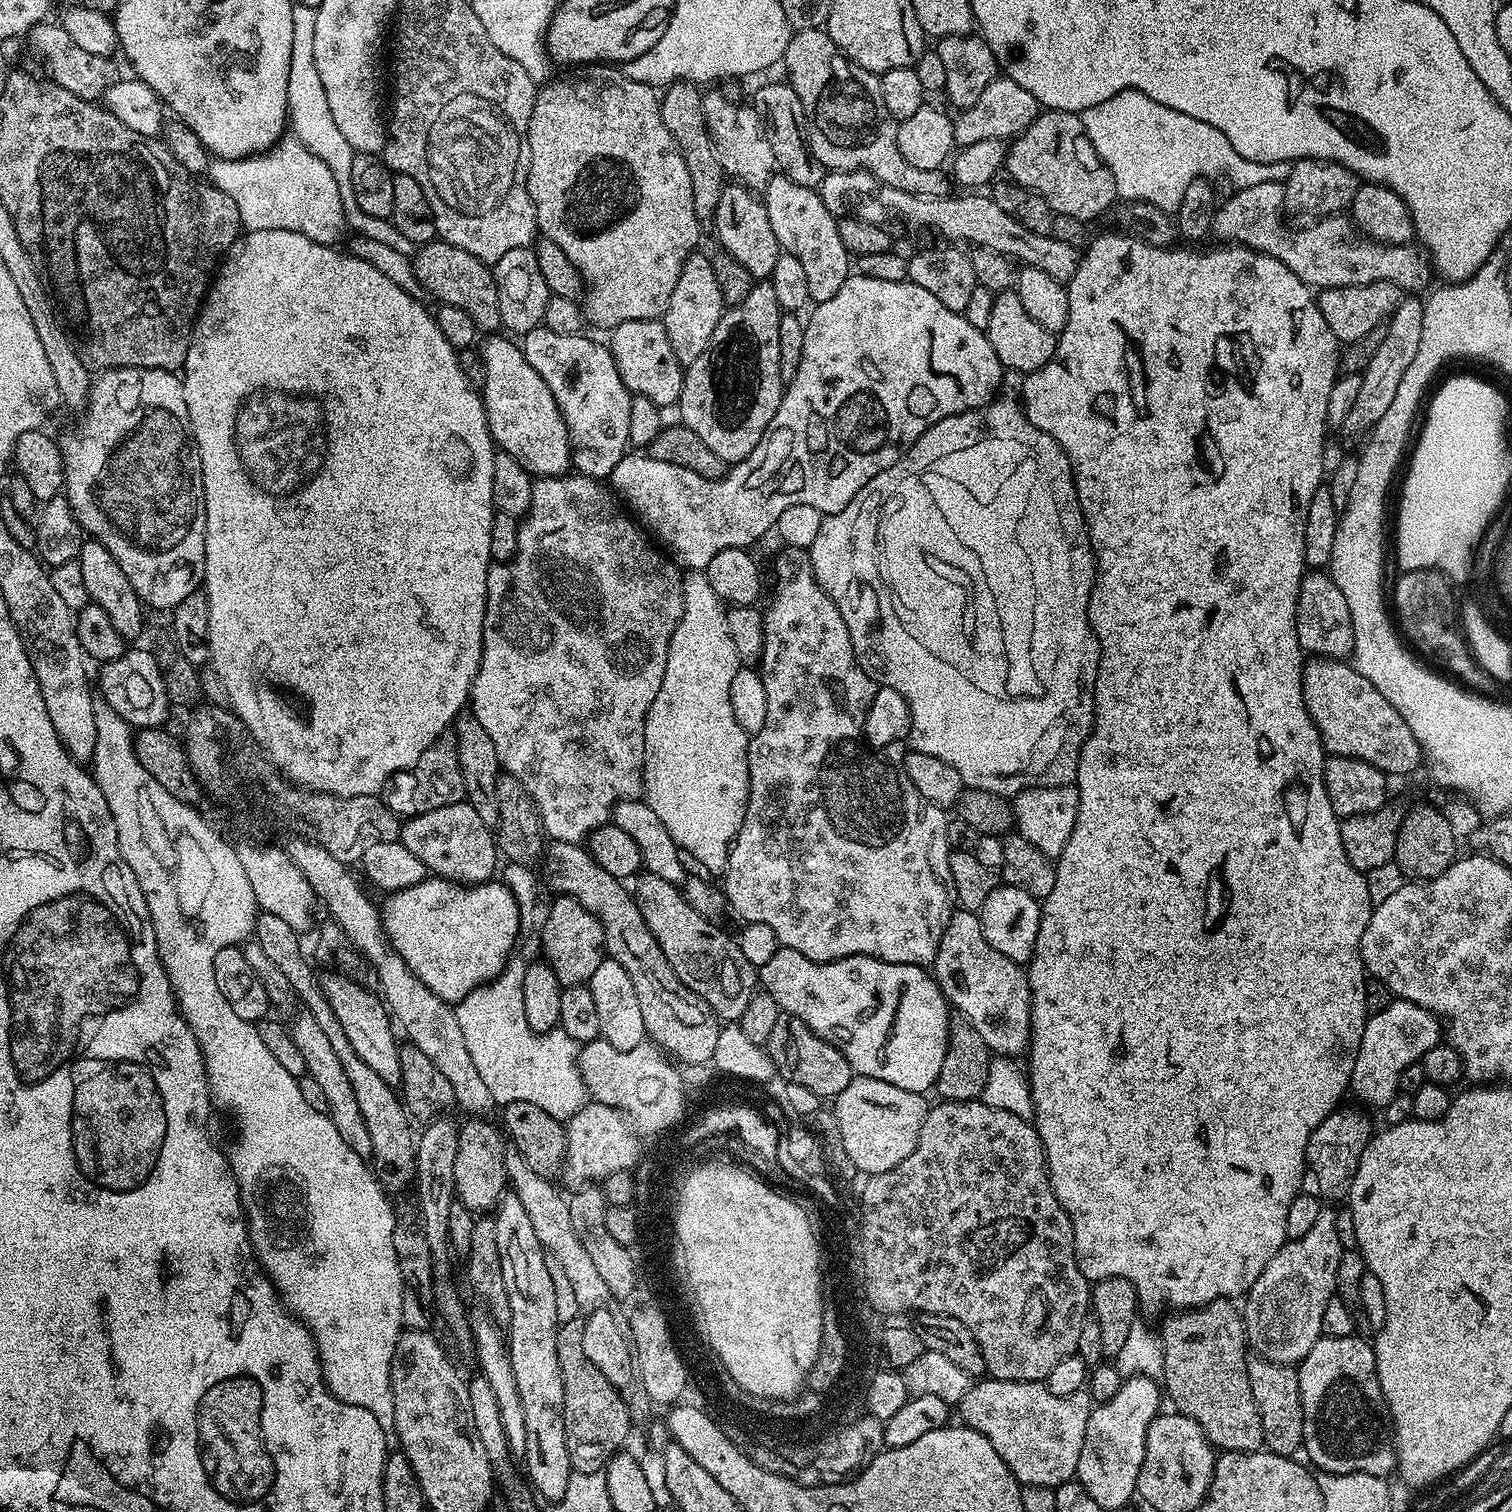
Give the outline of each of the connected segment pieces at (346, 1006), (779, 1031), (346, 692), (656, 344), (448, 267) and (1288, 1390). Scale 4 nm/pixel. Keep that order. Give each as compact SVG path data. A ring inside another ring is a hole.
M325 975L322 985L330 1002L330 1010L334 1010L334 1018L342 1022L342 1030L346 1030L346 1038L350 1038L350 1046L354 1046L358 1058L362 1058L362 1062L366 1062L370 1070L376 1071L382 1077L382 1082L393 1086L399 1085L402 1078L401 1045L396 1044L397 1029L383 999L373 989L372 993L370 989L355 984L352 981L355 979L347 975L333 975L328 977Z
M780 1015L766 1049L777 1073L781 1077L784 1075L785 1081L806 1086L821 1098L835 1098L842 1094L842 1090L846 1090L846 1086L850 1086L854 1075L850 1062L846 1062L844 1055L830 1046L830 1042L818 1038L818 1034L814 1034L814 1030L810 1030L810 1026L802 1022L802 1018Z
M258 230L258 231L257 231L257 232L250 232L250 231L245 231L245 232L244 232L244 233L243 233L243 234L241 234L241 235L239 235L239 236L237 236L237 237L236 237L236 241L235 241L235 242L234 242L234 243L233 243L233 244L232 244L232 247L231 247L231 248L229 248L229 249L228 249L228 251L227 251L227 253L226 253L226 255L225 255L225 256L224 256L224 257L223 257L223 260L222 260L222 263L221 263L221 264L220 264L220 265L219 265L219 268L218 268L218 275L217 275L217 276L216 276L216 277L215 277L215 279L213 279L213 280L212 280L212 281L211 281L211 284L210 284L210 287L209 287L209 289L208 289L208 291L207 291L207 293L206 293L206 299L205 299L205 300L204 300L204 301L203 301L203 303L201 303L201 306L200 306L200 311L199 311L199 313L198 313L198 315L197 315L197 317L196 317L196 322L195 322L195 324L193 324L193 325L192 325L192 341L191 341L191 342L190 342L190 346L189 346L189 347L188 347L188 353L187 353L187 354L186 354L186 362L185 362L185 363L184 363L184 366L183 366L183 369L182 369L182 383L183 383L183 385L184 385L184 397L185 397L185 398L186 398L186 410L187 410L187 411L188 411L188 417L189 417L189 418L190 418L190 426L191 426L191 427L192 427L192 439L193 439L193 440L195 440L195 442L196 442L196 449L197 449L197 450L198 450L198 458L199 458L199 459L200 459L200 461L201 461L201 462L202 462L202 482L203 482L203 483L204 483L204 497L205 497L205 498L206 498L206 570L205 570L205 571L204 571L204 582L203 582L203 585L202 585L202 591L203 591L203 592L204 592L204 593L205 593L205 594L206 594L206 598L207 598L207 599L208 599L208 605L209 605L209 606L210 606L210 622L209 622L209 623L208 623L208 655L209 655L209 657L210 657L210 668L213 668L213 670L214 670L214 671L216 671L216 676L217 676L217 678L218 678L218 679L220 679L220 684L221 684L221 686L222 686L222 687L223 687L223 688L222 688L222 690L223 690L223 694L224 694L224 696L225 696L225 697L226 697L226 700L227 700L227 703L228 703L228 704L229 704L229 705L231 705L231 704L233 704L233 703L234 703L234 702L235 702L235 701L236 701L236 690L234 690L234 688L244 688L244 686L246 686L246 684L248 684L248 682L246 682L246 680L244 680L244 678L250 678L250 676L304 676L304 678L306 678L306 686L308 686L308 690L312 690L312 692L314 692L314 694L318 694L318 696L316 696L316 698L318 698L318 702L320 702L320 714L322 714L322 724L324 724L324 730L326 730L326 732L328 732L328 742L330 742L330 746L332 746L332 750L334 750L334 754L336 754L336 752L340 752L340 760L338 760L338 766L340 766L340 774L342 774L342 782L344 782L344 796L375 796L375 795L377 795L377 794L380 794L380 793L383 793L383 790L384 790L384 783L386 783L386 781L388 781L388 779L390 779L390 778L391 778L391 776L393 776L393 775L394 775L394 774L398 774L398 773L399 773L399 772L401 772L401 771L402 771L402 770L406 770L406 769L407 769L407 768L409 768L409 767L410 767L410 766L414 766L414 762L418 762L418 758L422 758L422 754L423 754L423 753L424 753L424 751L425 751L425 750L427 750L427 749L428 749L428 748L429 748L429 747L430 747L430 746L431 746L431 744L433 744L433 743L434 743L434 741L435 741L435 740L436 740L436 739L437 739L437 738L438 738L438 737L439 737L439 736L440 736L440 735L442 735L442 733L443 733L443 732L446 732L446 731L449 731L449 729L451 729L451 728L452 728L452 727L453 727L453 724L454 724L454 721L455 721L455 719L456 719L456 717L457 717L457 716L459 716L459 715L461 715L461 713L463 713L463 712L464 712L464 711L465 711L465 708L466 708L466 705L467 705L467 704L468 704L468 703L469 703L469 700L470 700L470 693L471 693L471 690L472 690L472 683L473 683L473 682L474 682L474 678L475 678L475 677L476 677L476 675L477 675L477 674L478 674L478 666L479 666L479 665L480 665L480 659L481 659L481 658L482 658L482 630L483 630L483 629L484 629L484 615L485 615L485 614L486 614L486 594L487 594L487 593L488 593L488 591L487 591L487 590L486 590L486 578L487 578L487 577L488 577L488 570L489 570L489 568L491 568L491 567L492 567L492 565L493 565L493 563L494 563L494 561L493 561L493 558L492 558L492 551L491 551L491 550L490 550L490 534L491 534L491 533L492 533L492 527L493 527L493 526L494 526L494 518L495 518L495 517L496 517L496 513L497 513L497 511L498 511L498 509L497 509L497 506L496 506L496 503L495 503L495 502L494 502L494 498L493 498L493 497L492 497L492 495L493 495L493 494L494 494L494 458L495 458L495 457L496 457L496 455L497 455L497 454L498 454L498 449L497 449L497 447L496 447L496 445L495 445L495 444L493 444L493 443L492 443L492 434L491 434L491 432L490 432L490 430L489 430L489 429L488 429L488 419L487 419L487 418L486 418L486 410L485 410L485 409L484 409L484 397L483 397L483 395L481 395L481 393L480 393L480 392L479 392L479 391L478 391L478 388L477 388L477 385L475 385L475 384L472 384L472 383L470 383L470 381L469 381L469 380L468 380L468 375L466 375L466 373L464 373L464 368L463 368L463 366L461 366L461 364L460 364L460 357L459 357L459 355L458 355L458 350L457 350L457 349L456 349L456 348L455 348L455 347L454 347L454 346L450 346L450 342L446 342L446 337L445 337L445 335L443 335L443 334L442 334L442 330L438 330L438 322L437 322L437 321L436 321L436 317L435 317L435 315L433 315L433 313L432 313L432 312L431 312L431 311L429 311L429 312L427 312L427 310L426 310L426 309L424 309L424 307L425 307L425 305L424 305L424 304L423 304L423 303L421 303L421 301L418 301L418 300L415 300L415 299L414 299L414 298L413 298L413 296L411 296L411 295L410 295L410 294L406 294L406 290L402 290L402 286L394 286L394 282L390 282L390 278L386 278L386 274L382 274L382 270L374 270L374 266L370 266L370 262L362 262L362 258L358 258L358 257L357 257L357 256L354 256L354 255L352 255L352 253L351 253L351 251L348 251L348 250L344 250L344 252L339 252L339 251L340 251L340 250L341 250L341 249L340 249L340 248L339 248L339 247L336 247L336 246L329 246L329 245L326 245L326 244L319 244L319 243L318 243L318 242L314 242L314 241L313 241L313 240L311 240L311 239L310 239L310 238L306 238L306 234L298 234L298 233L297 233L297 232L295 232L295 231L294 231L294 230Z
M663 319L622 322L611 329L610 336L612 357L628 391L633 396L650 398L650 402L654 402L661 410L668 410L671 404L672 407L679 405L686 368L678 362L674 346L670 346Z
M439 238L417 247L416 255L411 257L411 261L418 282L428 291L433 301L436 299L440 304L459 306L461 310L466 310L466 314L470 314L481 333L492 334L501 327L498 290L492 277L492 269L484 261Z
M1253 1355L1248 1361L1250 1390L1256 1399L1258 1414L1262 1418L1264 1448L1279 1456L1293 1457L1304 1443L1304 1419L1300 1387L1296 1377L1297 1369L1287 1364L1275 1364Z

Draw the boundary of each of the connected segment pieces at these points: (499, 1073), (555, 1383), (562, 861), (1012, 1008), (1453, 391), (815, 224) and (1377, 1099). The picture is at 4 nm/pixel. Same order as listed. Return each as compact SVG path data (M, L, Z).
M513 958L502 974L466 994L466 998L455 1005L458 1026L462 1026L462 1039L466 1041L466 1050L470 1050L479 1077L486 1082L497 1105L530 1102L554 1119L567 1122L590 1100L578 1063L581 1045L559 1026L538 1033L528 1025L522 1002L525 967L525 961Z
M505 1194L501 1197L494 1208L494 1219L502 1273L510 1300L506 1345L510 1366L514 1366L514 1382L518 1382L518 1395L522 1397L522 1411L526 1414L526 1450L522 1463L528 1471L527 1483L534 1489L535 1495L541 1501L557 1502L566 1494L573 1471L570 1450L566 1450L562 1369L558 1366L556 1337L561 1321L558 1318L558 1301L554 1298L554 1281L548 1269L550 1260L525 1207L516 1195Z
M551 841L542 857L543 868L544 876L548 879L549 886L553 888L553 893L574 898L602 922L605 953L614 962L618 962L618 966L622 966L622 970L626 970L630 974L635 993L638 995L638 1004L641 1007L647 1037L677 1061L682 1060L683 1065L707 1065L715 1054L716 1043L722 1027L719 1017L704 999L694 994L674 974L670 962L666 962L666 954L662 954L662 946L658 946L654 934L650 934L650 926L646 926L646 918L642 918L642 910L638 910L635 895L629 889L628 892L624 889L627 888L625 881L606 874L606 870L602 870L602 866L598 862L594 862L594 858L588 853L588 849L583 843Z
M953 911L942 934L942 942L938 942L938 954L930 971L949 1005L982 1034L982 1042L986 1042L989 1053L1000 1058L1020 1058L1027 1053L1028 1042L1032 1039L1028 973L986 942L977 913Z
M1472 376L1447 377L1447 387L1437 396L1435 404L1432 404L1432 420L1428 420L1428 432L1424 432L1424 440L1420 440L1420 452L1416 452L1416 460L1412 460L1412 476L1408 476L1408 488L1404 488L1404 508L1400 508L1400 560L1406 568L1412 568L1412 564L1444 564L1448 572L1452 568L1460 568L1456 560L1468 560L1468 544L1476 540L1476 532L1483 532L1481 525L1489 525L1485 517L1489 517L1490 510L1501 507L1502 497L1499 490L1506 483L1504 477L1504 430L1506 428L1506 416L1508 414L1508 402L1505 396L1492 384L1484 380L1475 380Z
M776 174L763 189L762 199L766 214L770 214L770 230L774 230L774 238L778 238L785 253L802 262L807 277L809 301L817 305L826 302L826 298L834 298L834 294L842 290L842 282L849 278L850 257L838 235L837 217L826 210L819 191L798 186L798 182L790 182L790 178Z
M1393 999L1391 1004L1386 1006L1386 1010L1373 1012L1364 1022L1364 1033L1362 1042L1358 1046L1358 1058L1354 1058L1354 1070L1352 1071L1352 1082L1350 1085L1351 1095L1356 1095L1364 1104L1376 1110L1382 1110L1400 1092L1400 1079L1402 1070L1406 1066L1420 1061L1435 1044L1442 1040L1442 1020L1435 1016L1430 1010L1418 1006L1414 1002Z

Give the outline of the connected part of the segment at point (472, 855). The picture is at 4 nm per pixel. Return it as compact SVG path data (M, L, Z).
M466 802L438 806L438 810L407 817L401 823L399 841L406 846L406 850L410 850L410 854L415 854L426 865L433 877L441 880L455 880L458 884L486 884L495 877L492 875L495 872L497 875L498 872L498 864L496 868L498 849L493 829L488 828L486 822L482 822L482 818L478 818L474 806L470 806Z

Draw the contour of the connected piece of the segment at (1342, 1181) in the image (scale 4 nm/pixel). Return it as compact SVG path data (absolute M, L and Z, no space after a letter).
M1337 1108L1318 1124L1307 1140L1305 1165L1311 1177L1313 1174L1321 1197L1340 1197L1341 1199L1347 1195L1349 1187L1356 1177L1362 1151L1368 1145L1373 1134L1374 1127L1372 1128L1367 1116L1358 1110Z

